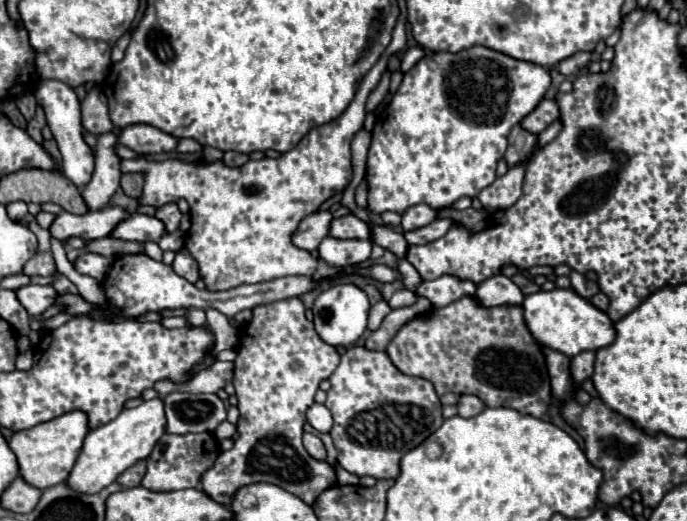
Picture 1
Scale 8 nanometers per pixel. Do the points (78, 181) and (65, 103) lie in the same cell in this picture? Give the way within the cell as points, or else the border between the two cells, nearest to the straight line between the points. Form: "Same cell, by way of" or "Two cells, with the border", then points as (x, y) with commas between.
Same cell, by way of (67, 142)

